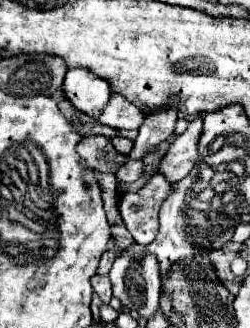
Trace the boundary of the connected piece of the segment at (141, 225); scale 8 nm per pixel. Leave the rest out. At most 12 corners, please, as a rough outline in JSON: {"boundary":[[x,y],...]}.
{"boundary":[[154,175],[122,195],[120,215],[136,243],[156,237],[160,203],[174,191]]}

